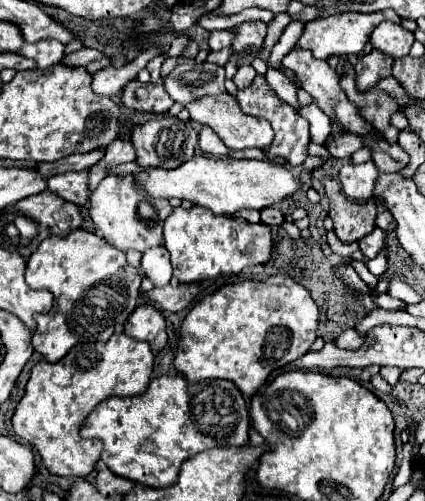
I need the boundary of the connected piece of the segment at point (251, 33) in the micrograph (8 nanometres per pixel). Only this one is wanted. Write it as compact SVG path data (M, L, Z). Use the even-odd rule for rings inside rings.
M248 21L248 23L240 23L234 29L234 41L230 45L232 49L232 57L226 61L224 69L226 69L226 77L232 79L238 71L240 65L240 57L246 55L258 55L264 49L264 37L266 37L266 23L262 21Z

